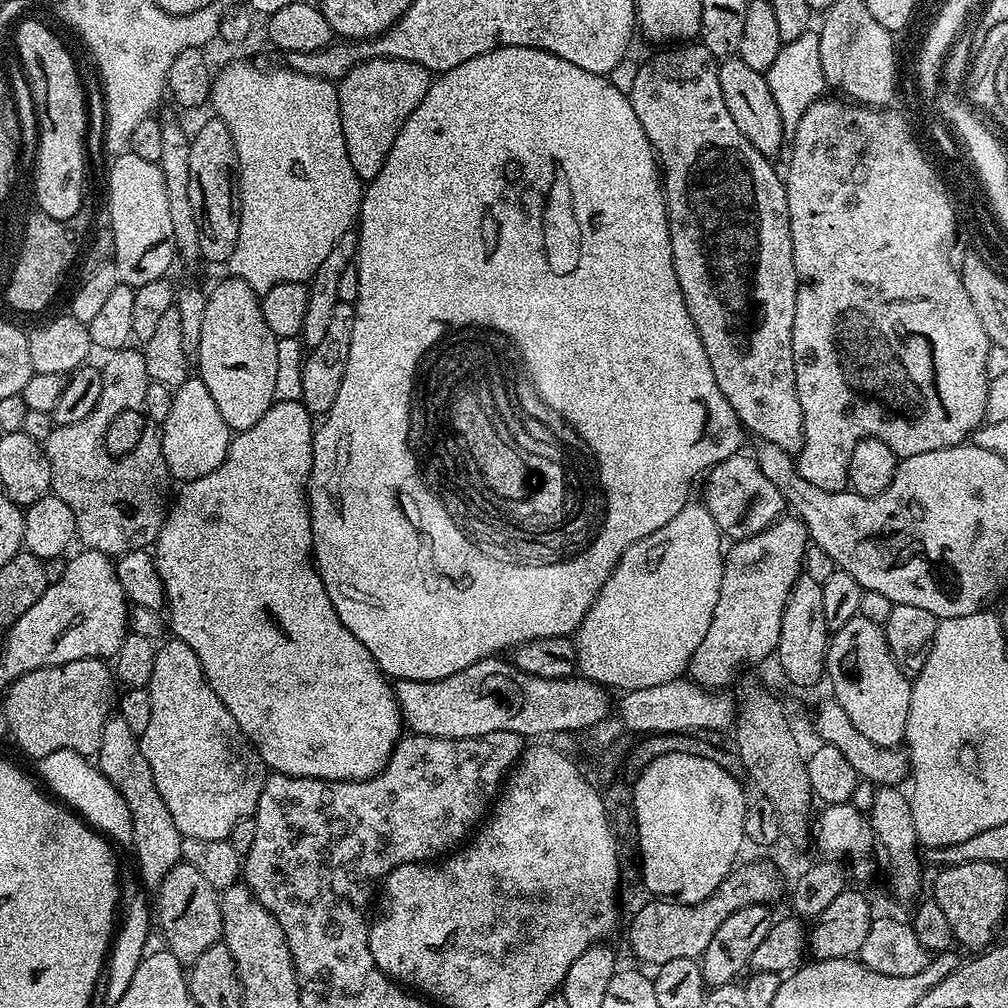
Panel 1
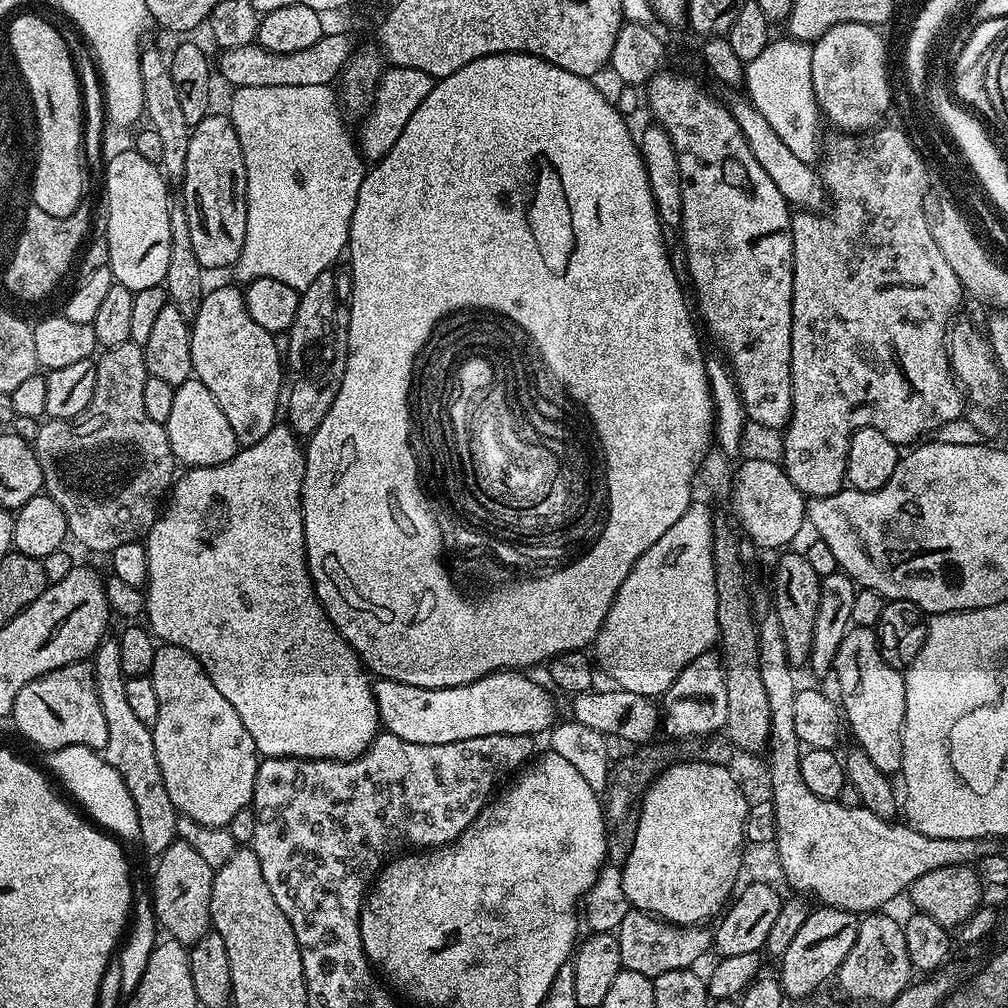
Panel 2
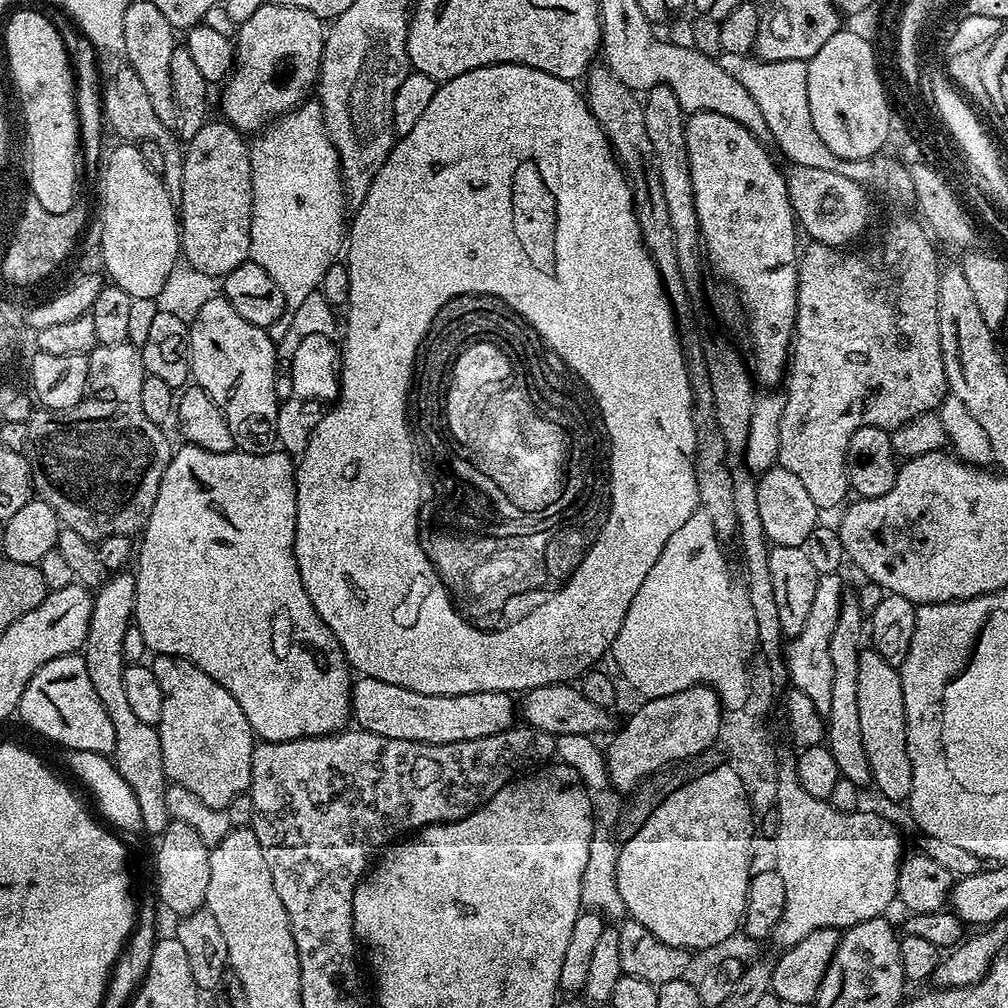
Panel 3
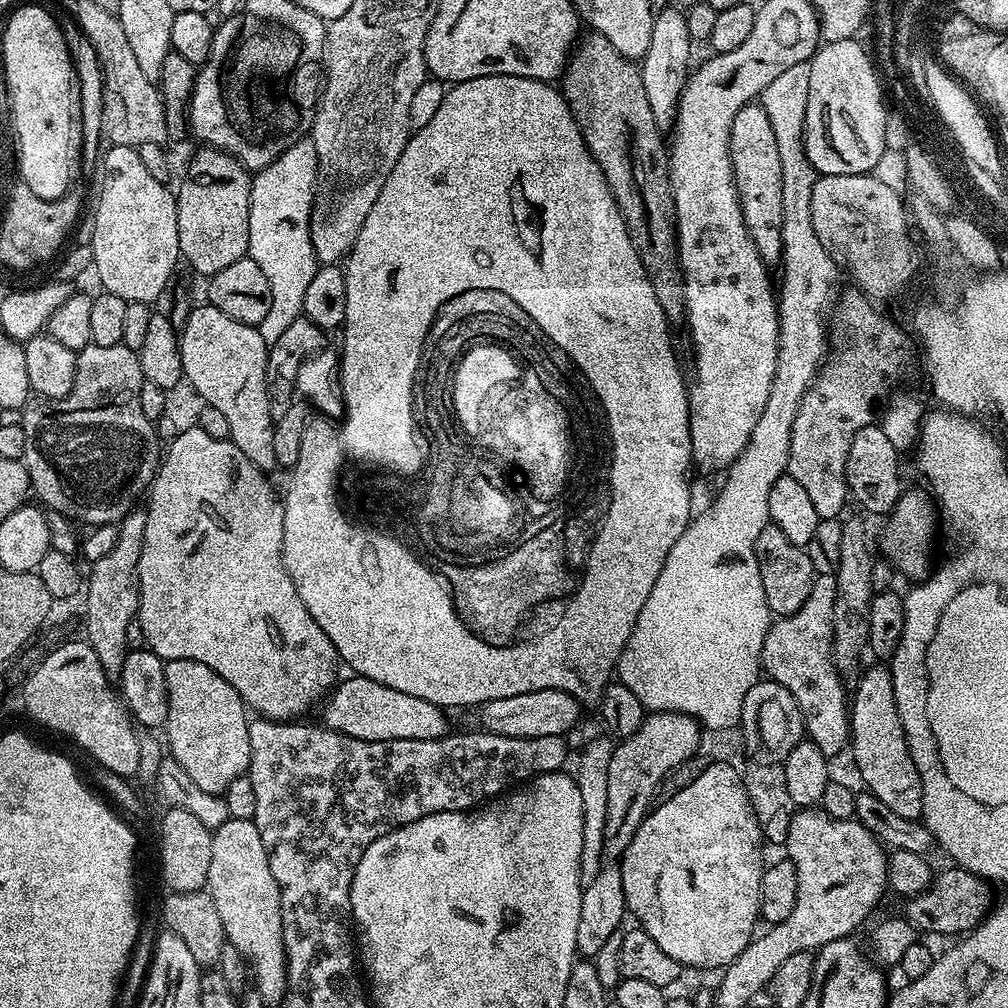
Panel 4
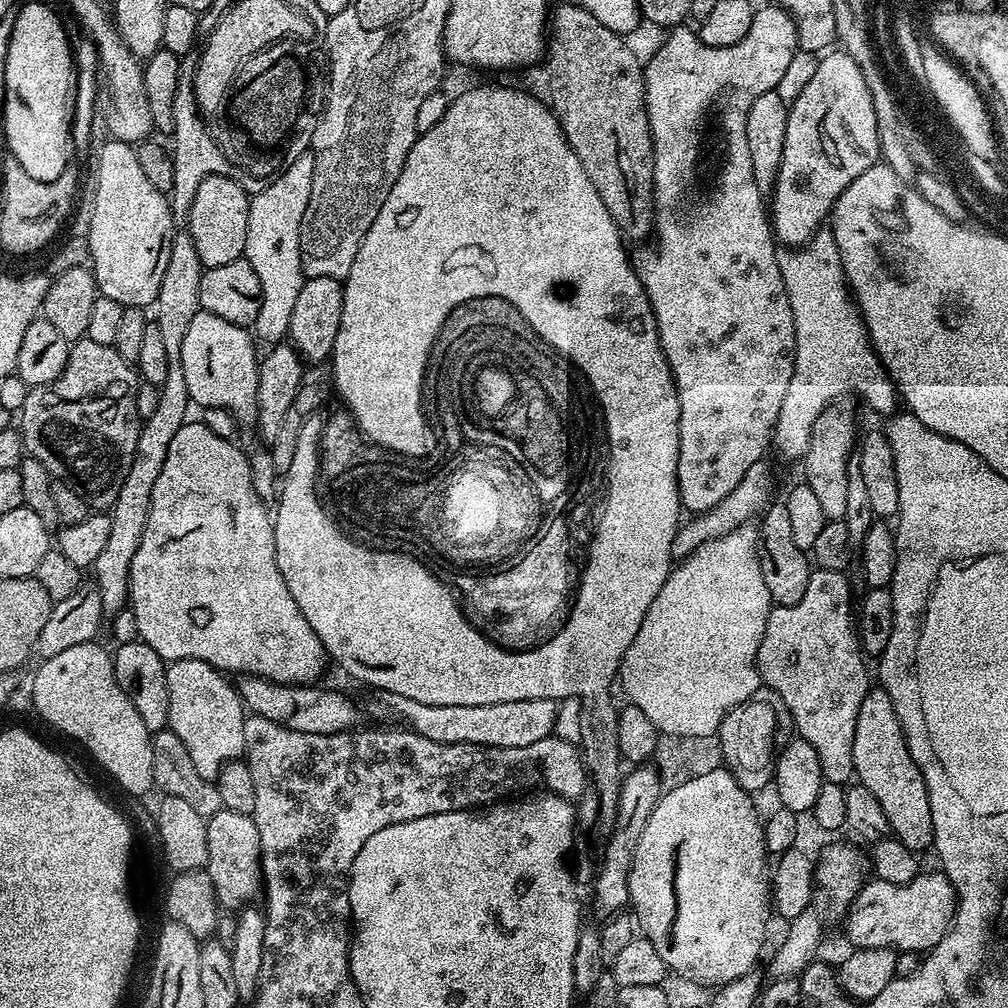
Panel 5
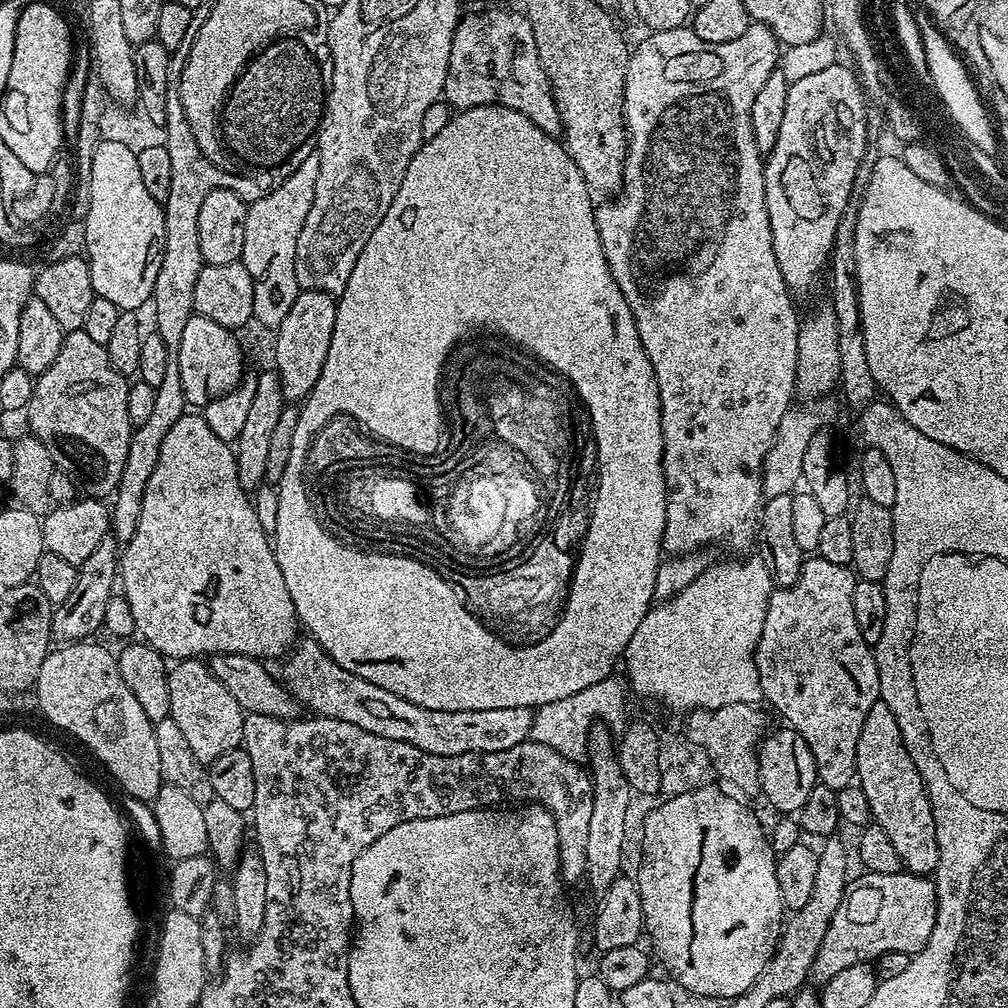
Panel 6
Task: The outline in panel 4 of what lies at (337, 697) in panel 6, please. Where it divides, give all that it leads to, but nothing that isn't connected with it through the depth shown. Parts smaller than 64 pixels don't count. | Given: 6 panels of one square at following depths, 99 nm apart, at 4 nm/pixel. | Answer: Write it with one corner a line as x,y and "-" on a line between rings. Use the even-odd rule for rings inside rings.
530,690
530,694
514,694
514,698
498,698
479,705
479,727
485,732
500,734
506,738
550,738
551,736
569,735
568,731
580,720
581,701
574,699
562,690

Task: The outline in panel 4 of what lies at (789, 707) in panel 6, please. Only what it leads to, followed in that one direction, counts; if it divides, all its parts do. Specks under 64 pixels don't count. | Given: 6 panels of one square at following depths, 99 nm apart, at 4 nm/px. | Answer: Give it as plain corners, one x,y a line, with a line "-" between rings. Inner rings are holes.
817,575
816,581
810,586
810,598
802,602
801,608
794,610
794,614
781,616
771,621
760,655
760,663
767,679
786,686
794,702
798,702
798,710
804,719
807,739
813,740
818,750
822,750
822,754
829,758
835,758
843,748
845,751
850,744
850,696
847,691
844,693
845,681
836,671
835,662
832,659
833,611
836,597
837,587
834,576

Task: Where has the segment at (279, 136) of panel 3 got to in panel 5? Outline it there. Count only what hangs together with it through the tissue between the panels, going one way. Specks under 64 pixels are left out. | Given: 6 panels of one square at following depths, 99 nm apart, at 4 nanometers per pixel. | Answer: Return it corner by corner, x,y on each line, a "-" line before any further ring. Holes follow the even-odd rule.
306,151
286,170
275,177
271,184
255,193
248,201
248,225
243,259
254,266
262,286
262,306
258,310
254,328
258,336
278,336
284,340
290,326
290,310
302,290
305,274
300,257
300,227
302,214
310,202
310,186
314,182
314,158

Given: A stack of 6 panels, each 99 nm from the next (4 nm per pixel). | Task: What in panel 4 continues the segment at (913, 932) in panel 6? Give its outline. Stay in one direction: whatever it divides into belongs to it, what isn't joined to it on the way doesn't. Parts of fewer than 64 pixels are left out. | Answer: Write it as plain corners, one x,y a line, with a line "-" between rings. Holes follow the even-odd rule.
948,866
945,872
937,871
927,889
907,901
903,915
921,933
937,932
940,936
967,934
984,921
994,899
988,893
989,885
973,872
964,868
-
955,932
960,932
956,933

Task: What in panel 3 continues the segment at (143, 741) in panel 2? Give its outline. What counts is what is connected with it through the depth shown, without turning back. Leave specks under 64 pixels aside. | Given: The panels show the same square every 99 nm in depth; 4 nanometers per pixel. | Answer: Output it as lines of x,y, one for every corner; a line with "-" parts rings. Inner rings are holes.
121,570
109,575
101,588
95,589
92,598
90,626
84,639
82,655
86,662
86,670
90,670
90,682
98,698
106,706
106,714
110,714
110,722
114,722
114,740
116,751
114,763
119,774
126,780
136,798
139,812
142,813
142,828
152,838
159,837
170,823
166,810
166,790
170,783
162,766
162,746
159,731
153,725
140,721
134,715
133,708
126,698
126,689
122,687
122,674
126,661
122,654
122,638
126,638
126,630
133,623
136,610
136,577
131,571

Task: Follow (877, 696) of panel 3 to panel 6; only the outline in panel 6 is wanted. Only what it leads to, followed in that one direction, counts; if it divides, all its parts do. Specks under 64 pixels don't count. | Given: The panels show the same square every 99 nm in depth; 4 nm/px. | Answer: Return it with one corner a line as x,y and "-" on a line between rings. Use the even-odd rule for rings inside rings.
882,699
870,706
870,714
866,714
866,722
862,722
862,734
858,734
856,780
866,794
871,819
885,831
901,865
917,874
935,873
940,847
928,788
922,774
918,774
918,766
914,766
914,758
910,758
906,750
906,742
902,742
898,718
894,718
890,706

